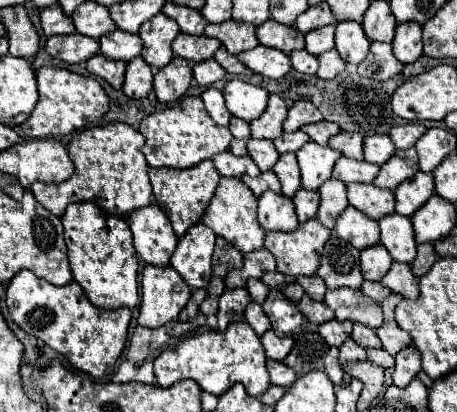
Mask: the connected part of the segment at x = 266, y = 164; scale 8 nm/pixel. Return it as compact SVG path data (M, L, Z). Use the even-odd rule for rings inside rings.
M251 138L249 144L247 144L247 150L249 150L249 156L255 160L255 164L259 166L261 172L271 170L273 164L277 162L277 158L279 158L279 152L277 152L273 140Z

